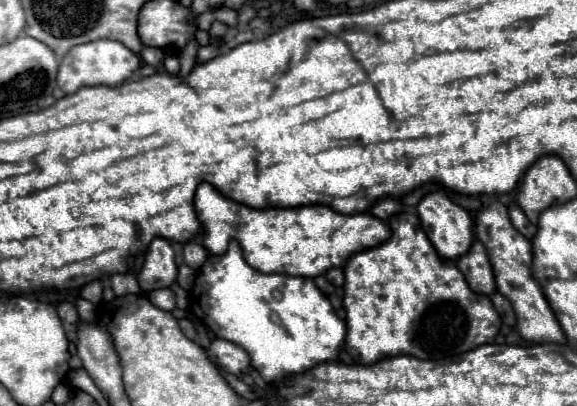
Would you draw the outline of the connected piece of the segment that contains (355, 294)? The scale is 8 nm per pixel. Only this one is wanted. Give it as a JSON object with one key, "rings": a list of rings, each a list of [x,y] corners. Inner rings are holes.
{"rings":[[[401,212],[395,218],[391,218],[387,224],[391,226],[391,232],[393,232],[391,238],[387,242],[383,242],[381,246],[377,246],[377,248],[353,254],[347,260],[345,268],[343,268],[345,270],[345,298],[343,298],[343,306],[347,310],[347,340],[345,340],[345,348],[351,354],[351,358],[355,362],[359,362],[359,364],[373,364],[373,362],[377,362],[377,360],[381,360],[385,356],[399,356],[399,354],[409,354],[409,356],[415,356],[415,358],[421,358],[421,360],[443,360],[443,358],[455,358],[455,356],[459,356],[463,352],[469,352],[469,350],[481,346],[481,344],[491,344],[495,340],[499,328],[501,328],[499,314],[495,312],[495,308],[493,308],[493,304],[491,304],[491,300],[487,296],[479,296],[467,286],[467,282],[465,282],[463,274],[459,272],[455,262],[441,260],[437,256],[435,248],[431,246],[429,238],[425,236],[425,232],[421,228],[421,222],[419,222],[417,214]]]}

